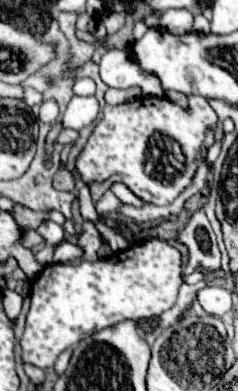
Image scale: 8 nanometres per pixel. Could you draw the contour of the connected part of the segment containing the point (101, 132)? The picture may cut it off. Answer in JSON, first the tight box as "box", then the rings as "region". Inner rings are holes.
{"box":[76,96,216,206],"region":[[[188,96],[188,98],[190,98],[188,100],[190,110],[180,108],[168,98],[138,98],[134,102],[126,102],[118,106],[108,104],[104,108],[102,120],[96,124],[94,132],[90,134],[86,148],[76,160],[76,172],[84,178],[86,184],[106,180],[112,174],[120,174],[122,182],[142,202],[154,206],[172,204],[174,198],[188,188],[190,180],[194,178],[202,162],[202,142],[206,130],[216,126],[216,114],[210,108],[208,100],[202,96]],[[152,150],[160,150],[162,156],[154,158],[156,152]],[[148,158],[150,158],[150,172],[146,170]]]}

